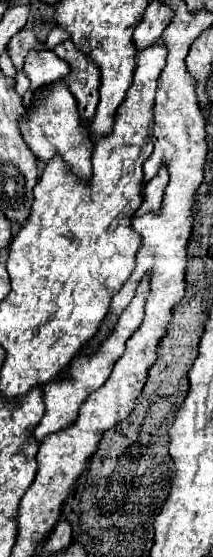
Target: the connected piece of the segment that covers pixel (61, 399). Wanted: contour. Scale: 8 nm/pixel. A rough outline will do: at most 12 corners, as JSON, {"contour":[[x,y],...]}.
{"contour":[[151,276],[89,356],[47,382],[45,414],[33,438],[65,430],[109,378],[125,342],[143,322]]}

